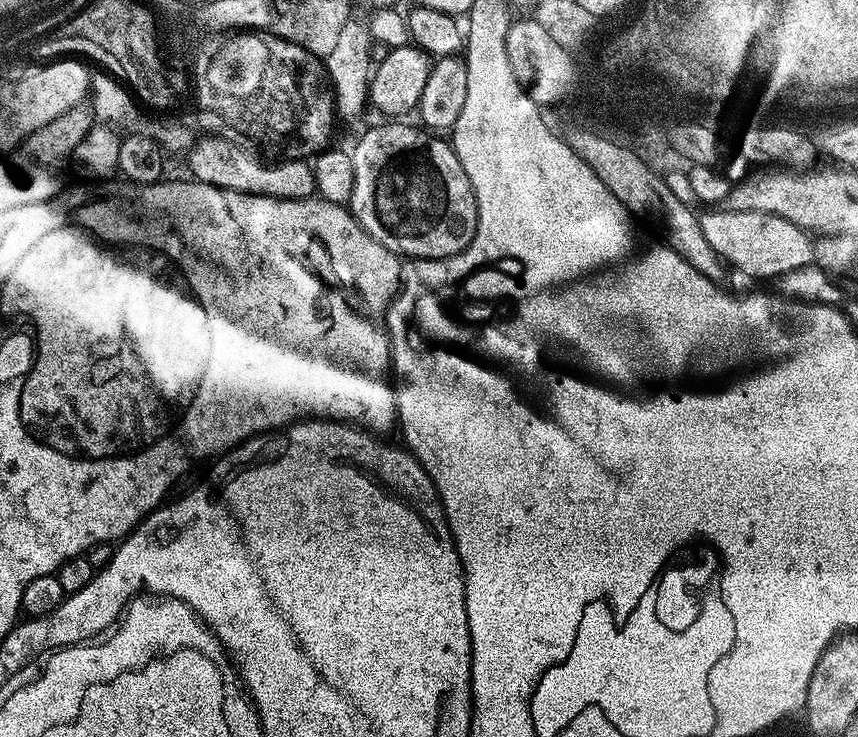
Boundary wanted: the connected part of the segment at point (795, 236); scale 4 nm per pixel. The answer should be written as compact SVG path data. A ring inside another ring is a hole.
M717 207L700 216L702 231L710 246L720 256L725 265L733 264L748 276L773 276L779 278L799 268L809 267L817 259L813 237L804 229L765 212L750 210L726 210Z

